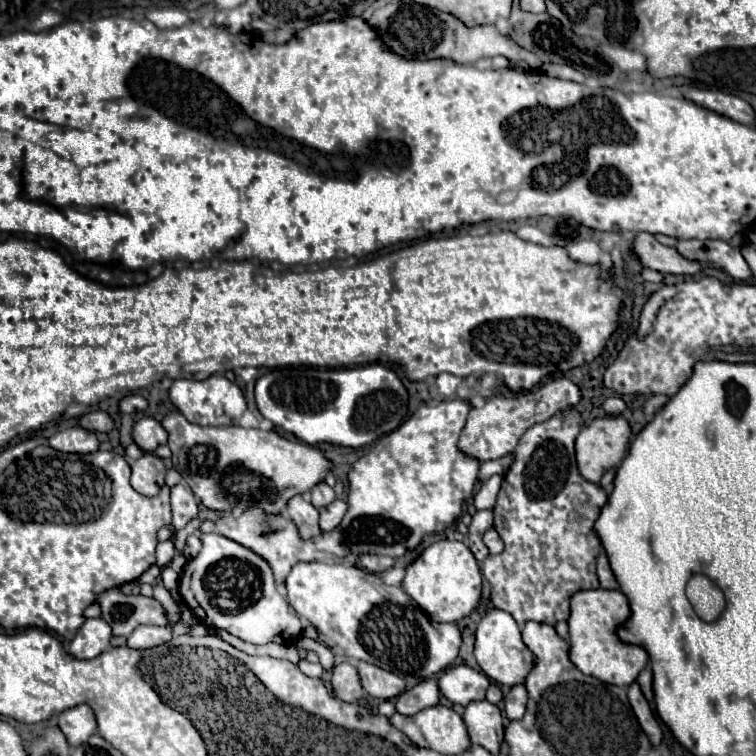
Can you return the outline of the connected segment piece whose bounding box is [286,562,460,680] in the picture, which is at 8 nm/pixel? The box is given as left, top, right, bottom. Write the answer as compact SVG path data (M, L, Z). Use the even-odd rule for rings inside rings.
M298 562L292 566L286 578L288 602L298 616L312 622L324 638L340 646L348 658L364 660L380 666L382 670L394 672L400 678L432 678L458 656L460 648L460 630L456 624L434 624L430 618L412 602L412 598L396 586L384 582L370 582L372 576L360 570L358 566L344 564L326 564L326 562Z

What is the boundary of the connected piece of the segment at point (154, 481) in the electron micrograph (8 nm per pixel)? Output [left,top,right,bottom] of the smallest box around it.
[132,452,166,498]

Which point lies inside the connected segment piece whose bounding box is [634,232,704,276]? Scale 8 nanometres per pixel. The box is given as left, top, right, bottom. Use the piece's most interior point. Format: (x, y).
(667, 260)

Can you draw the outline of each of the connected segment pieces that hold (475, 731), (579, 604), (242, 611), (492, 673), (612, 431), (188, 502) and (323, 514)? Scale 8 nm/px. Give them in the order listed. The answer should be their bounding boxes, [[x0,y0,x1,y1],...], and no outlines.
[[462,700,504,754],[570,590,648,686],[178,534,302,644],[474,608,536,686],[576,416,630,484],[170,484,198,530],[320,500,346,532]]

